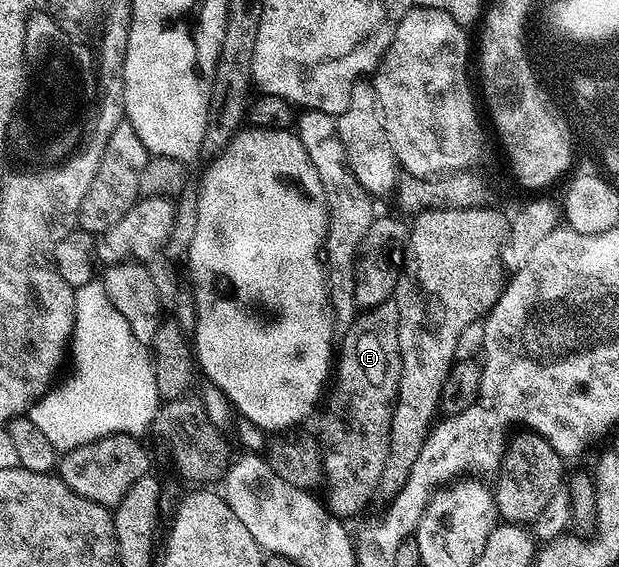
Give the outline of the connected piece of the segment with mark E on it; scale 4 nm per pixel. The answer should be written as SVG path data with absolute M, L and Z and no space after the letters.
M392 300L364 309L350 326L337 346L337 365L333 370L333 385L322 407L323 419L319 422L317 437L323 454L323 477L325 479L325 505L336 518L350 520L367 506L367 501L379 490L381 472L385 468L385 456L389 452L389 428L395 407L397 388L401 380L401 352L397 332L399 317L397 304Z

